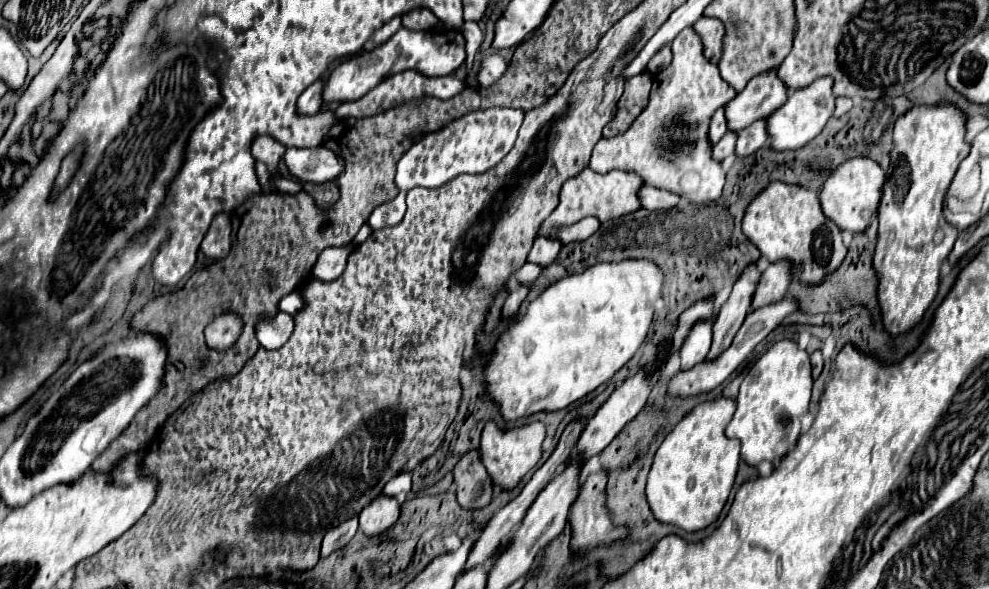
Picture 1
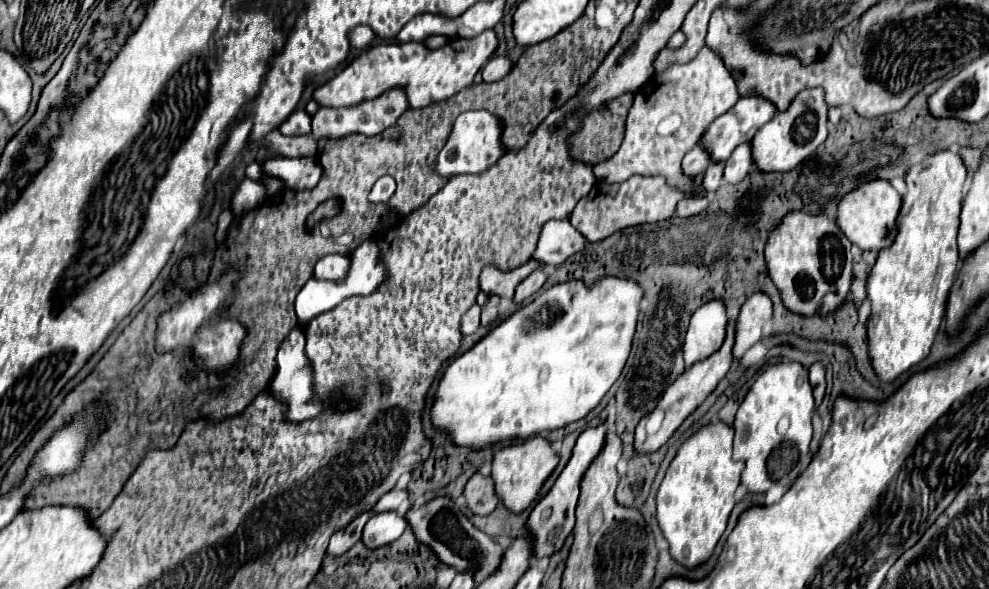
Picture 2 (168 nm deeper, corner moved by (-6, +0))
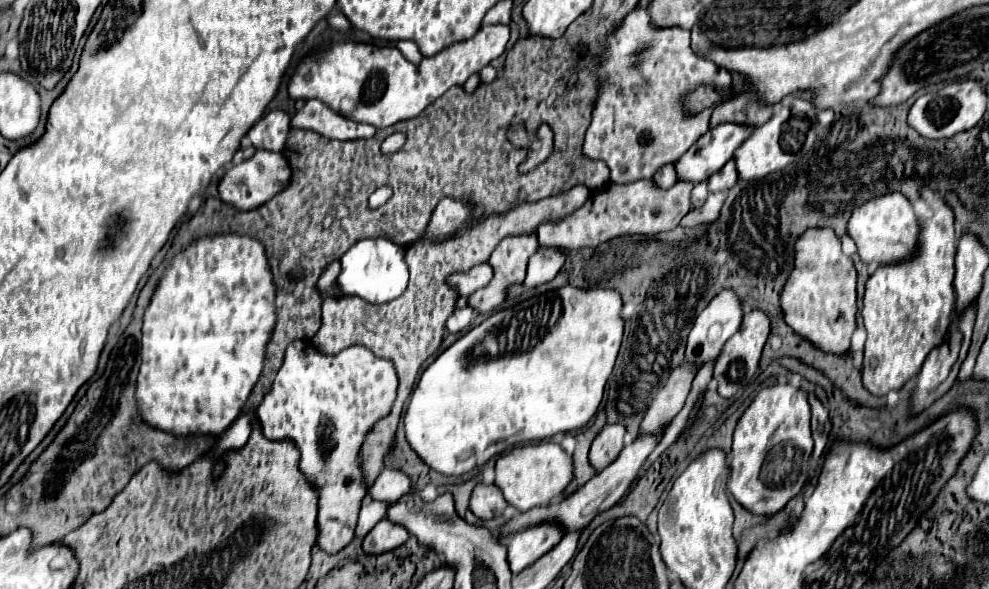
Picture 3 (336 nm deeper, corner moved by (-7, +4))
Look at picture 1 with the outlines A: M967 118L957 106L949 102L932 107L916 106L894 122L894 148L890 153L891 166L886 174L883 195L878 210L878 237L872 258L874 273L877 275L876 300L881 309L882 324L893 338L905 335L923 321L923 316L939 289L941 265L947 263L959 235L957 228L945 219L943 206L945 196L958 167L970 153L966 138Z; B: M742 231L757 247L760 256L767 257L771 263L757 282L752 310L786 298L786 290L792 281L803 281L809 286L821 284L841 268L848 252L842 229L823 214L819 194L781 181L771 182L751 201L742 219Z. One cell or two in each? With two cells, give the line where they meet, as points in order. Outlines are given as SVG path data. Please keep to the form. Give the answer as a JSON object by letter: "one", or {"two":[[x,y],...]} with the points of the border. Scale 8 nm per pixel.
{"A":"one","B":{"two":[[771,263],[777,260],[785,260],[789,264],[788,275],[791,281]]}}

